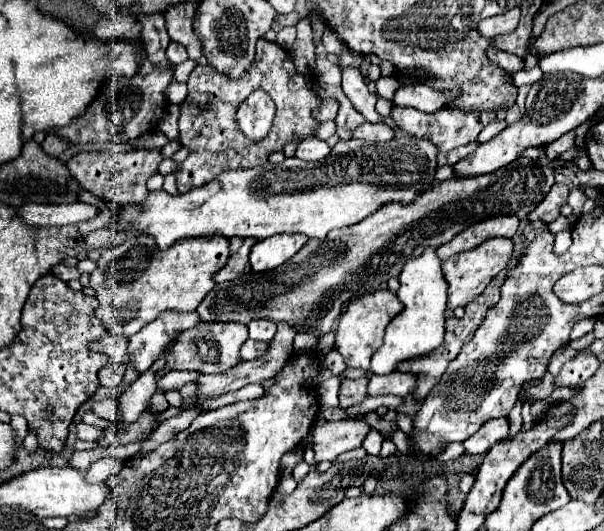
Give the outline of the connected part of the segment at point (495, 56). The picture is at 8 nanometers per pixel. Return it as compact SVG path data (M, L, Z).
M491 45L488 50L487 56L491 63L498 65L501 69L505 69L505 71L507 71L507 73L511 73L511 75L513 75L515 71L523 69L523 65L525 65L521 57L513 55L513 53L499 51L493 45Z

